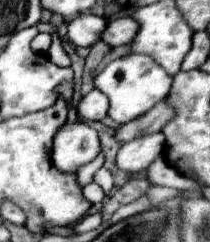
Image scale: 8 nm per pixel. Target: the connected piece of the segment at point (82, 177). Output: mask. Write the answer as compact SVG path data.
M99 154L97 160L93 160L93 162L85 164L85 166L81 166L79 172L77 172L77 182L79 182L79 186L81 186L81 188L87 186L87 184L93 180L95 172L97 172L101 166L103 166L103 154Z

